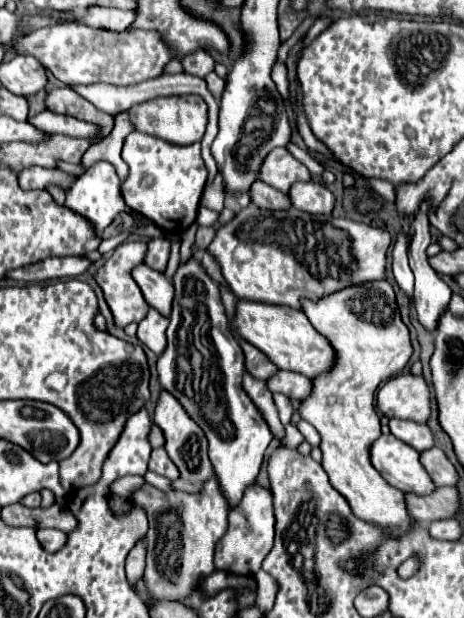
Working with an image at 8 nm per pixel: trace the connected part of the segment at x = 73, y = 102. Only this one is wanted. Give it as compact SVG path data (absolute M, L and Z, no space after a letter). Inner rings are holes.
M70 86L52 90L46 98L46 108L54 110L54 112L76 116L76 118L82 118L82 120L88 120L88 122L96 122L96 124L102 126L104 136L106 136L106 130L112 130L112 126L114 126L114 116L104 114L98 108L94 108L92 102L82 98Z

